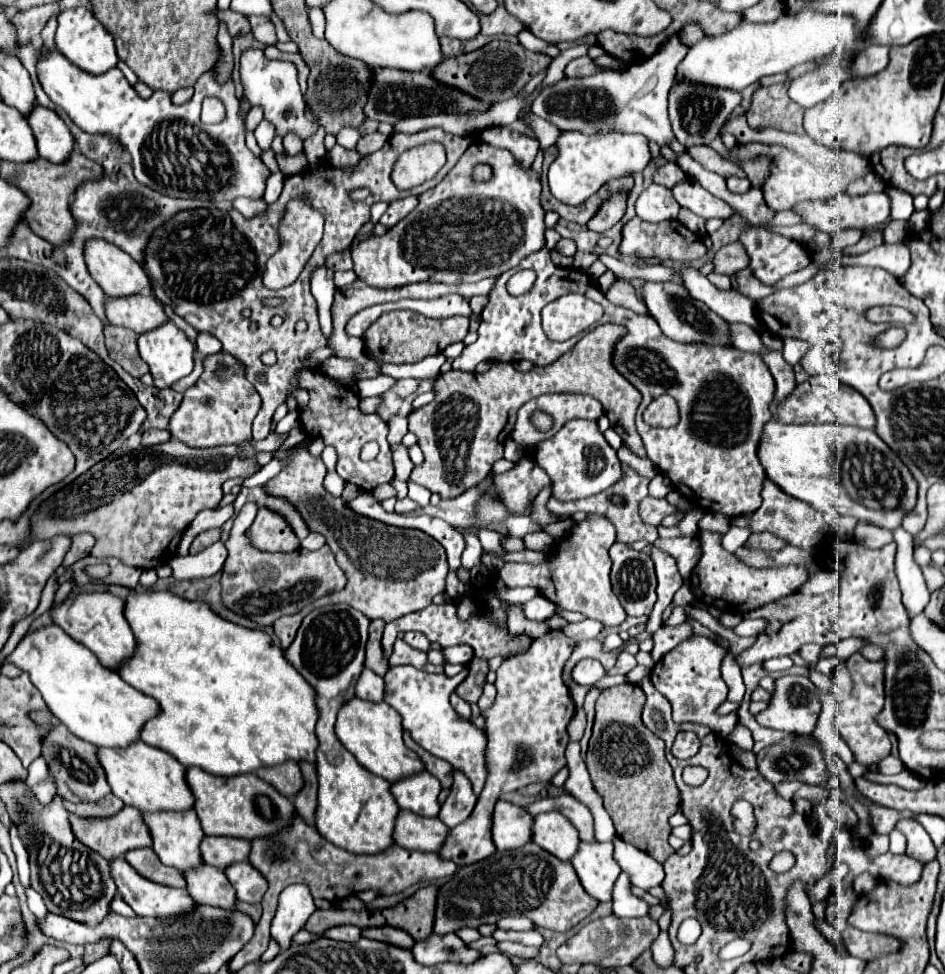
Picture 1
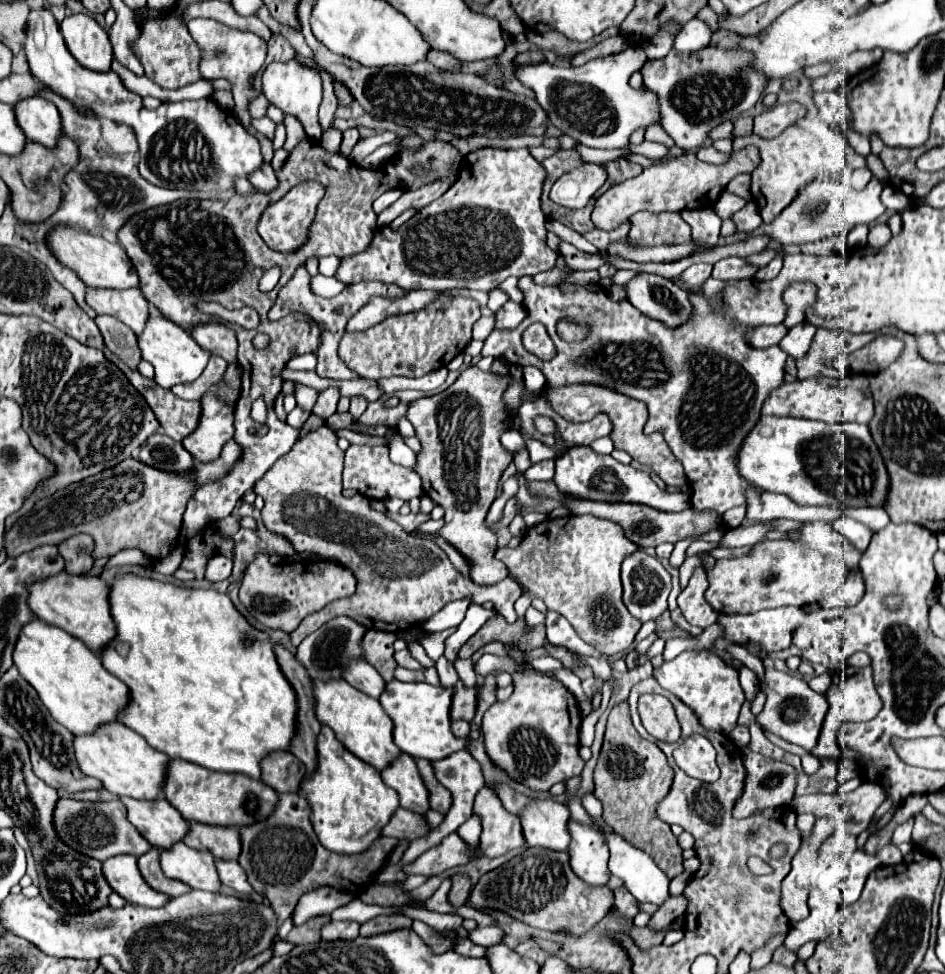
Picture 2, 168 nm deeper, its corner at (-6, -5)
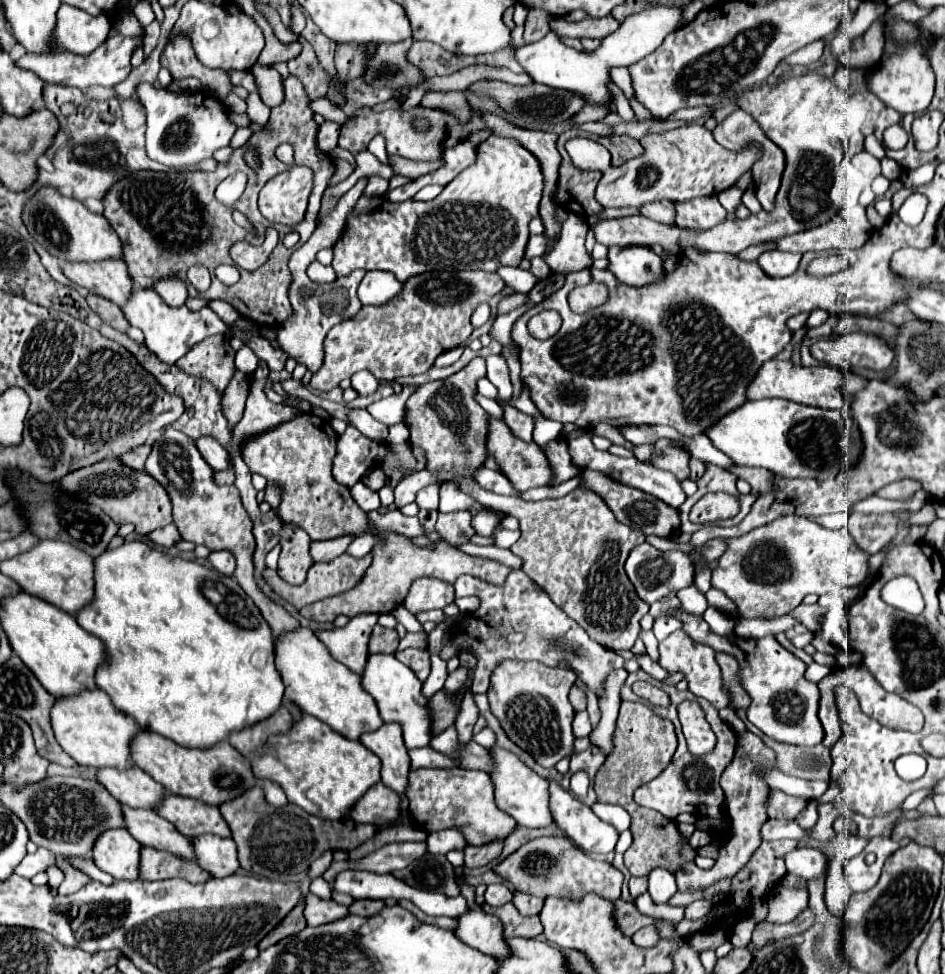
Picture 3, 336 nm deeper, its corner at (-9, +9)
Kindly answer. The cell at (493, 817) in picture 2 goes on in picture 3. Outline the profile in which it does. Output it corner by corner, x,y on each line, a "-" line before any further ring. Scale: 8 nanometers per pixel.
422,768
408,774
406,796
410,800
410,818
424,832
440,832
448,828
458,828
466,844
482,846
486,842
506,838
516,822
508,814
502,814
494,806
494,786
490,786
490,776
482,770
462,770
462,768

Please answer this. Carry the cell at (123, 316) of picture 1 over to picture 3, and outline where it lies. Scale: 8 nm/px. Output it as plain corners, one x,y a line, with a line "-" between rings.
106,258
100,262
64,262
62,272
70,282
108,298
118,306
126,302
132,290
126,264
120,258

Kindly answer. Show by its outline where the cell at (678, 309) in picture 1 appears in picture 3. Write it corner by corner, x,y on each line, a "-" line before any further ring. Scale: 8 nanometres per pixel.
616,246
608,248
608,262
610,262
610,272
620,280
626,282
628,286
646,286
650,282
656,282
664,276
664,264
658,254
654,254
646,246
624,246
616,252

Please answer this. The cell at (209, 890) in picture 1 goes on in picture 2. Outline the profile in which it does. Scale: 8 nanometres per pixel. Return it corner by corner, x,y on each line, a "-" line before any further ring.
175,844
175,848
161,852
161,868
165,876
181,880
195,890
221,892
221,880
215,866
215,858
209,852
195,852
185,844

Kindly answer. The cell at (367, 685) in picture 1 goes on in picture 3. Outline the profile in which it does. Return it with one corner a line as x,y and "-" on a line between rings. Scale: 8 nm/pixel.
376,614
354,616
344,628
316,630
316,638
330,650
330,654
348,666
352,672
362,672
368,658
368,636
376,624

